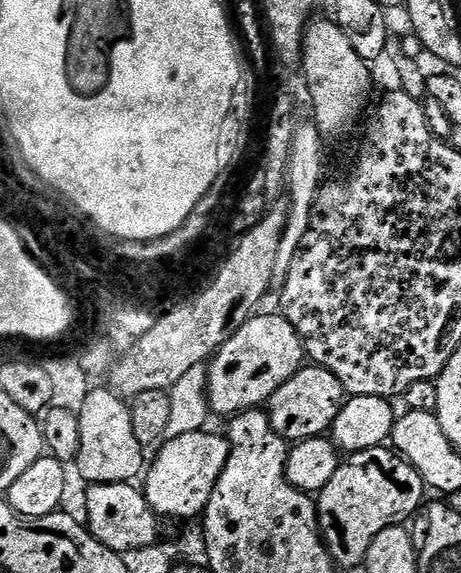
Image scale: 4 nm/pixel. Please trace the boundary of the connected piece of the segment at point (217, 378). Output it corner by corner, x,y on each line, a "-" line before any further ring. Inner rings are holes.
279,312
263,313
249,317
246,324
233,329
231,337
217,351
216,356
207,366
208,403
211,412
213,414
221,413
224,419
231,419
238,413
244,413
247,409
260,409
267,406
274,391
278,391
278,387
282,387
282,383
286,383
286,379
293,377
305,364
304,343
296,328

